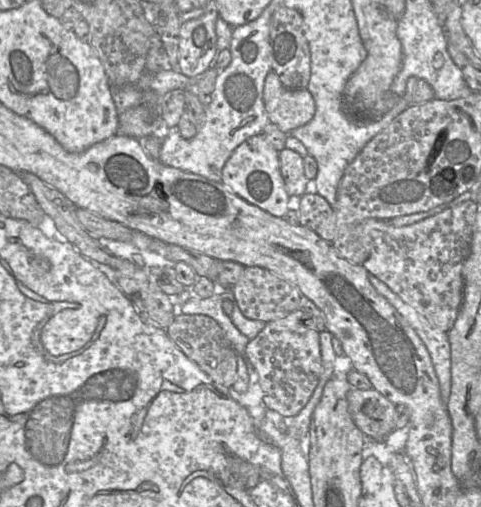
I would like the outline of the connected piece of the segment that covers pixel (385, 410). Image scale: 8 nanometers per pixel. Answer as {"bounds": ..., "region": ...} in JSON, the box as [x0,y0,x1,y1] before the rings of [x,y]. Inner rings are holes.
{"bounds":[347,388,396,441],"region":[[[351,388],[347,401],[354,423],[368,439],[383,441],[396,429],[396,406],[374,388]]]}

